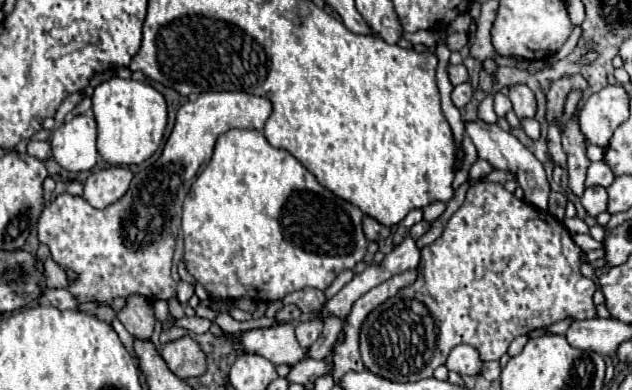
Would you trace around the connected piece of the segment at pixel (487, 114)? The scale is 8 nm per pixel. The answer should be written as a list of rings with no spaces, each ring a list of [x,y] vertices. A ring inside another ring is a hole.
[[[493,93],[485,95],[485,99],[479,103],[477,115],[479,115],[479,119],[485,121],[485,123],[497,123],[497,115],[495,115],[495,111],[493,111]]]

